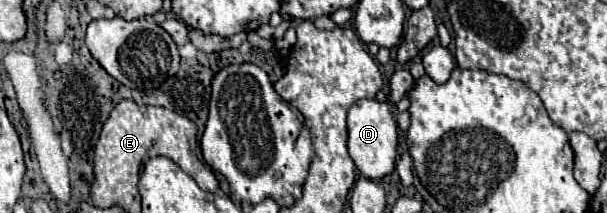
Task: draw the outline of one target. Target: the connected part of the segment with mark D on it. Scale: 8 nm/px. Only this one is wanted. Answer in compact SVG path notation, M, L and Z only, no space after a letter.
M362 99L348 109L348 151L354 165L364 177L380 181L390 175L396 163L396 147L398 125L388 103L378 103L376 99Z

